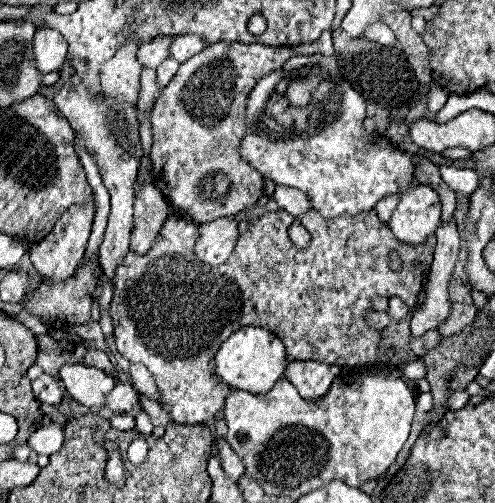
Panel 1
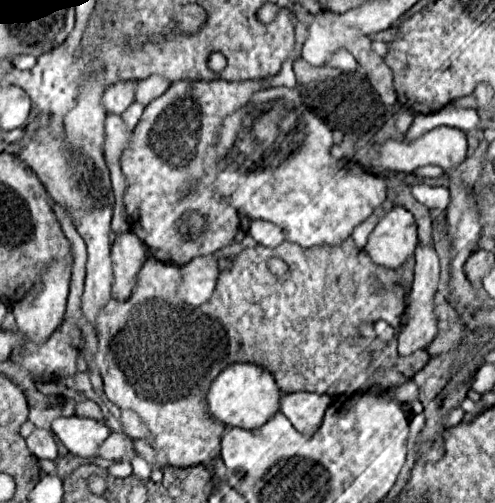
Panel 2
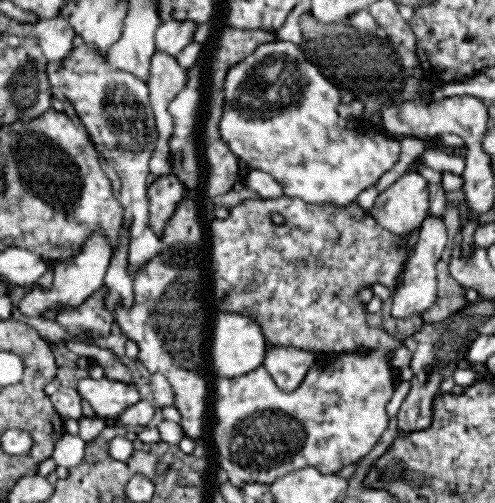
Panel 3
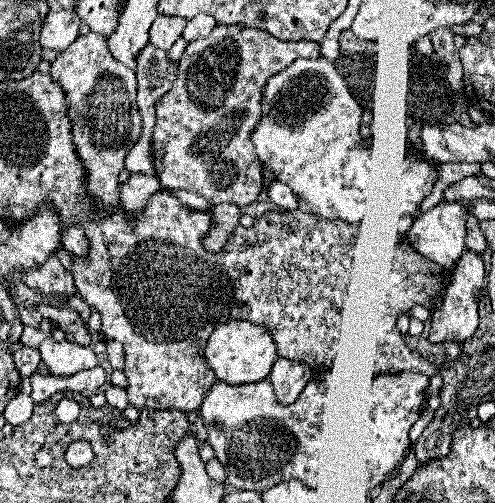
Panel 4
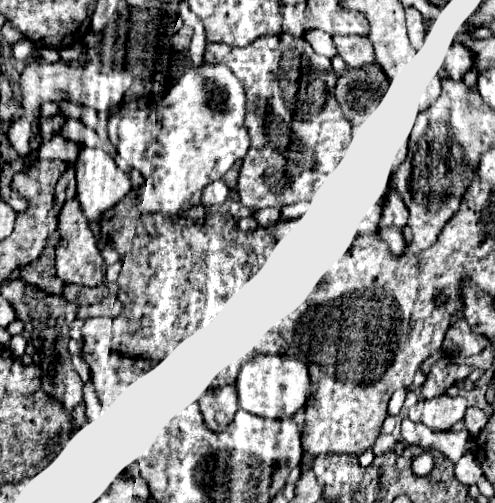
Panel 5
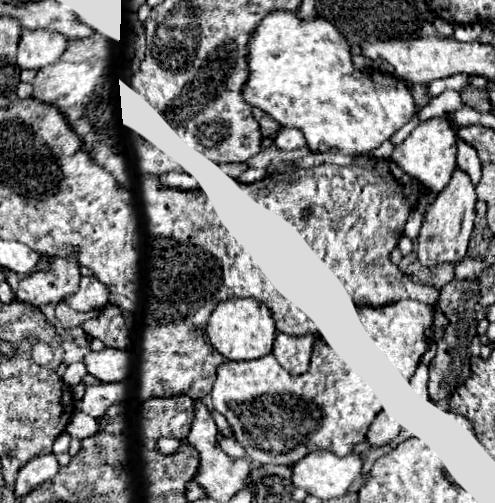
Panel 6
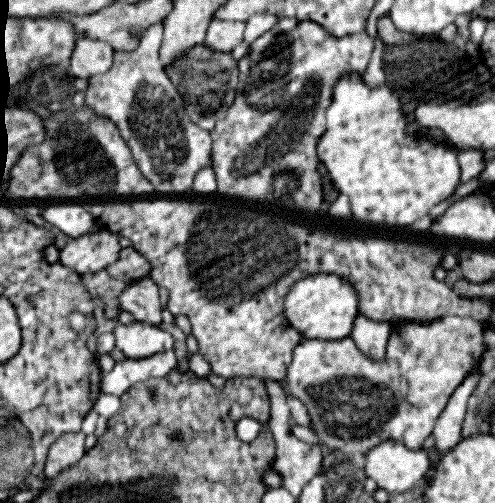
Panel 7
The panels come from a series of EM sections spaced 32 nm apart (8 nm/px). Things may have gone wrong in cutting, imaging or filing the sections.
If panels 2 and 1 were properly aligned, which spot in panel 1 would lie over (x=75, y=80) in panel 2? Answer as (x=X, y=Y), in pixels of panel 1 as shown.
(x=114, y=30)

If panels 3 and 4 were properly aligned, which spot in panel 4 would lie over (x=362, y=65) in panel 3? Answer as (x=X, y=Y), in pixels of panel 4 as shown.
(x=415, y=89)

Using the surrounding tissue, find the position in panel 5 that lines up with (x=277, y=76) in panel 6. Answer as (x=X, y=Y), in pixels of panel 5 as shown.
(x=220, y=131)

